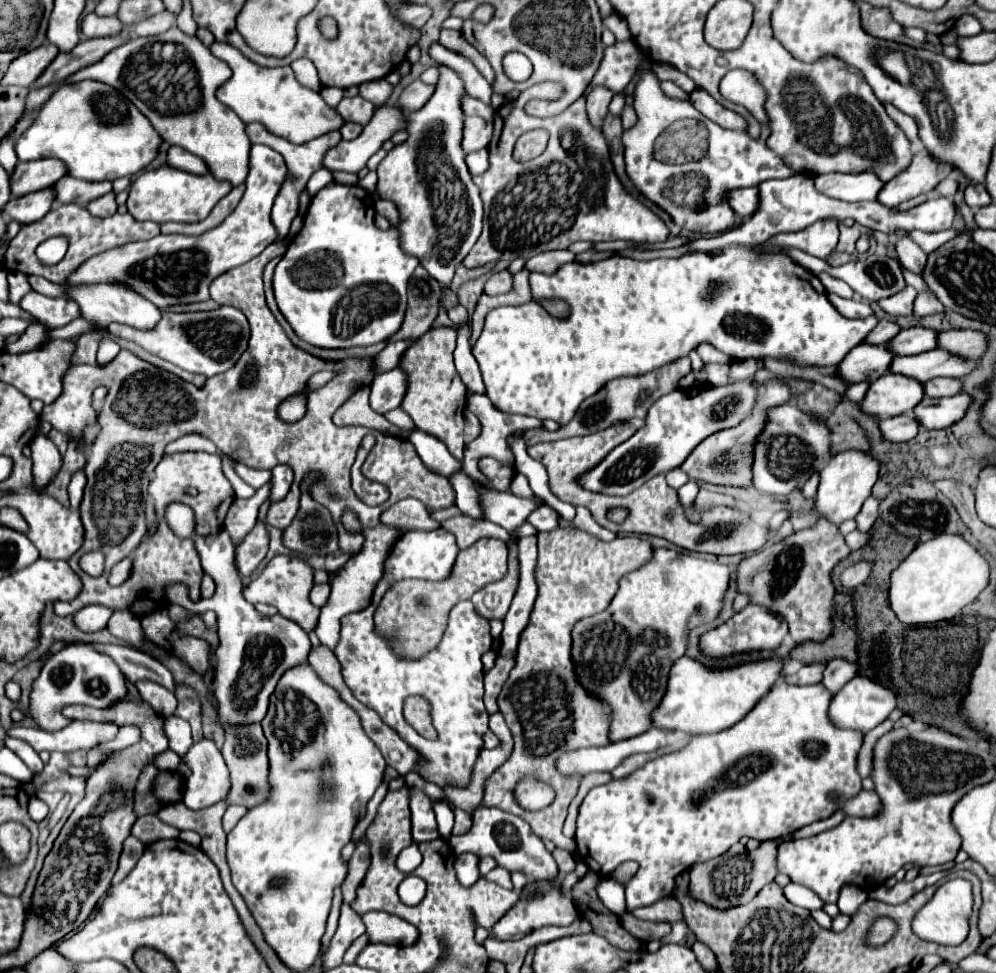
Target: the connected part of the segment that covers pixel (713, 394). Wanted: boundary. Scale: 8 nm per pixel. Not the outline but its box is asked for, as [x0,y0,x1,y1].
[577,379,757,497]

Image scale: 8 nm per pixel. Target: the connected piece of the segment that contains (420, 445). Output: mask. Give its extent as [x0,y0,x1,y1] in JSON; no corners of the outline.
[409,431,461,477]

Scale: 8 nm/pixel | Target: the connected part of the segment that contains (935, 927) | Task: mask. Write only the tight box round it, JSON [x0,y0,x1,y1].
[913,879,973,945]

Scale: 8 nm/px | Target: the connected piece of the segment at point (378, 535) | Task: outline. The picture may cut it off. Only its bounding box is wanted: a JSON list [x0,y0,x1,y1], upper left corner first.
[317,523,403,651]

